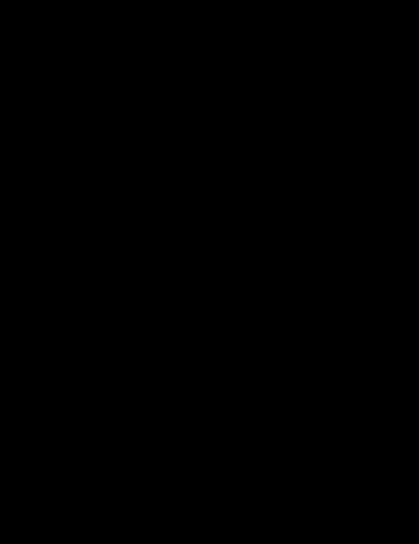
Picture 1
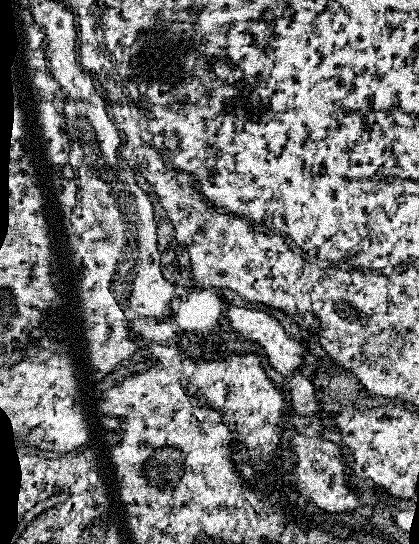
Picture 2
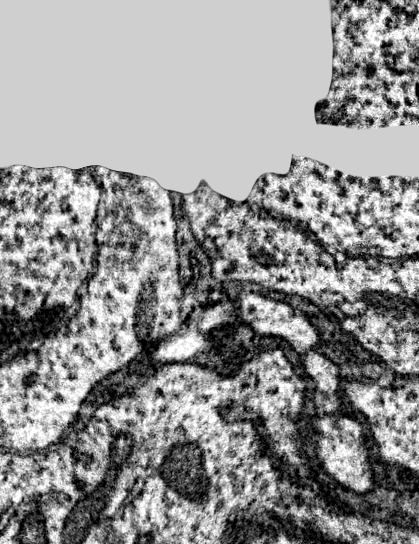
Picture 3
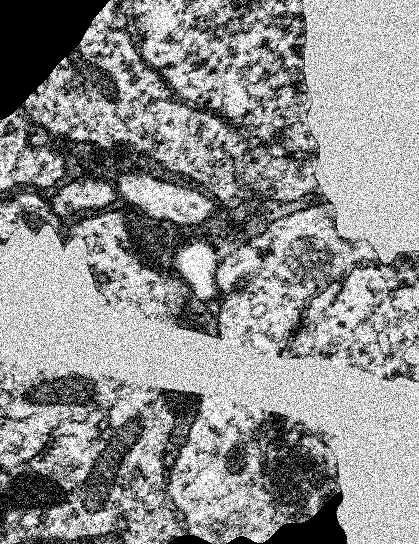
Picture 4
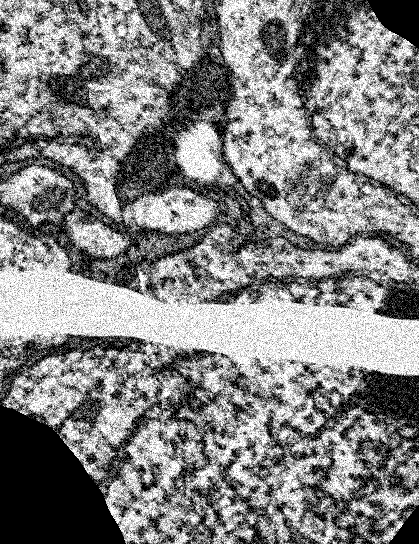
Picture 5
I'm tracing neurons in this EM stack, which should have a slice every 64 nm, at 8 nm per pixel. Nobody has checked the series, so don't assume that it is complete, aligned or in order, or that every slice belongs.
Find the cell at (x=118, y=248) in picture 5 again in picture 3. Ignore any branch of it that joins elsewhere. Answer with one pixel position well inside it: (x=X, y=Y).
(x=324, y=373)

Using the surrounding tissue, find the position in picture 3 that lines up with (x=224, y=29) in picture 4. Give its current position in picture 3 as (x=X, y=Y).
(x=369, y=183)

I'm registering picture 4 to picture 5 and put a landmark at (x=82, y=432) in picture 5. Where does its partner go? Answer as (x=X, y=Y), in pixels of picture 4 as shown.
(x=98, y=53)

